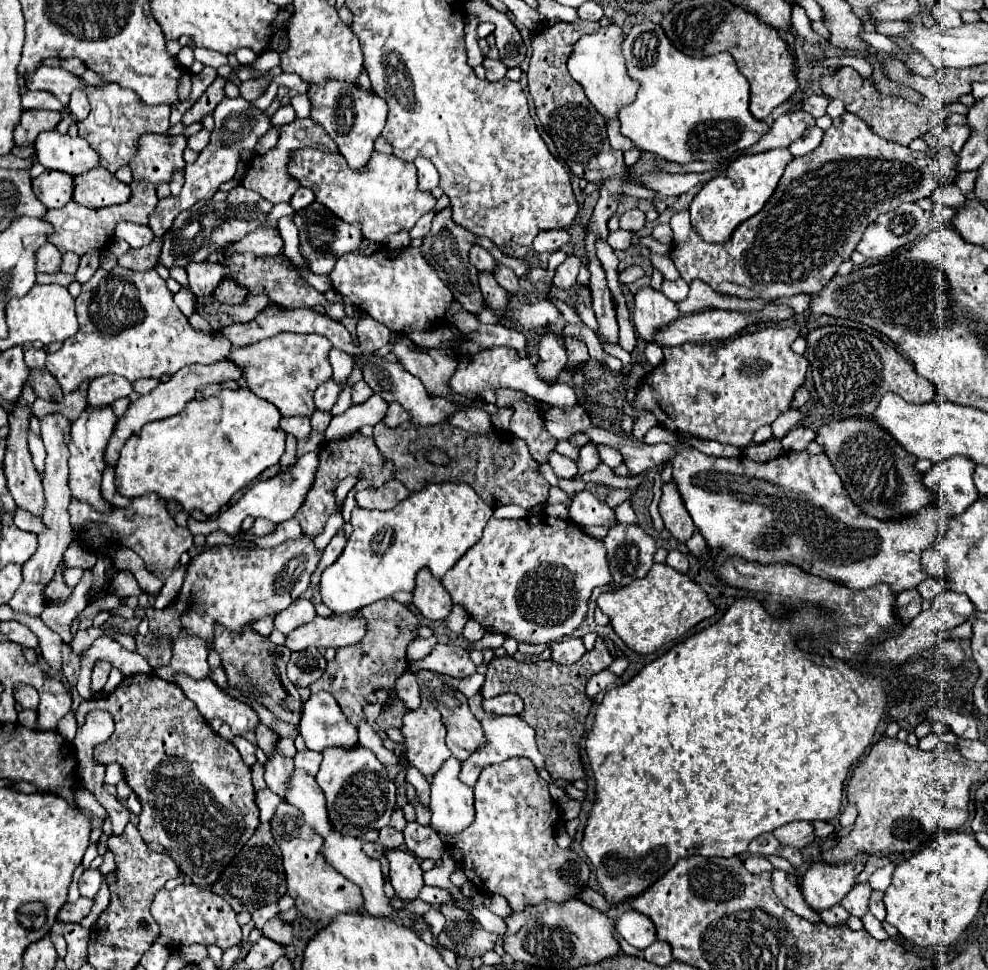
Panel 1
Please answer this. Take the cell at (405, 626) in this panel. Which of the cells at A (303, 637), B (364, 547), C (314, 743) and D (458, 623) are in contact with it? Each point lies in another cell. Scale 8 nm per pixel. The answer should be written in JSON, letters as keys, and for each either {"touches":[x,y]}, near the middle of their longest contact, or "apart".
{"A":{"touches":[361,638]},"B":{"touches":[370,604]},"C":{"touches":[338,704]},"D":"apart"}

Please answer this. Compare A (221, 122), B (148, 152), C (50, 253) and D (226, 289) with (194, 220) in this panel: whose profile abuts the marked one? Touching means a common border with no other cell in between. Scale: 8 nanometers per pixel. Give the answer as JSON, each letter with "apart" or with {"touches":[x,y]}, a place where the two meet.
{"A":{"touches":[185,210]},"B":"apart","C":"apart","D":"apart"}

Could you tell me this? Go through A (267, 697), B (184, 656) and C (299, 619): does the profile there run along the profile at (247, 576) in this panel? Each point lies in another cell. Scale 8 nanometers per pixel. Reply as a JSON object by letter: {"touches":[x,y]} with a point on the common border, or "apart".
{"A":{"touches":[226,631]},"B":{"touches":[192,635]},"C":{"touches":[288,606]}}

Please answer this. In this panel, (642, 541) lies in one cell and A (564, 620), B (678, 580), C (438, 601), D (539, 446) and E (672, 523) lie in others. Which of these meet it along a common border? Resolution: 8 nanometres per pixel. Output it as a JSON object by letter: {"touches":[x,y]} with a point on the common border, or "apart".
{"A":{"touches":[607,560]},"B":{"touches":[640,577]},"C":"apart","D":"apart","E":"apart"}

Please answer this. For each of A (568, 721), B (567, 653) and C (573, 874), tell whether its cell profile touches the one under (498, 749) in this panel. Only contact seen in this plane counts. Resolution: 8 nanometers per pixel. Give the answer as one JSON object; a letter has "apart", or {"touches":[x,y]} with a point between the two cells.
{"A":{"touches":[536,739]},"B":"apart","C":{"touches":[506,760]}}

